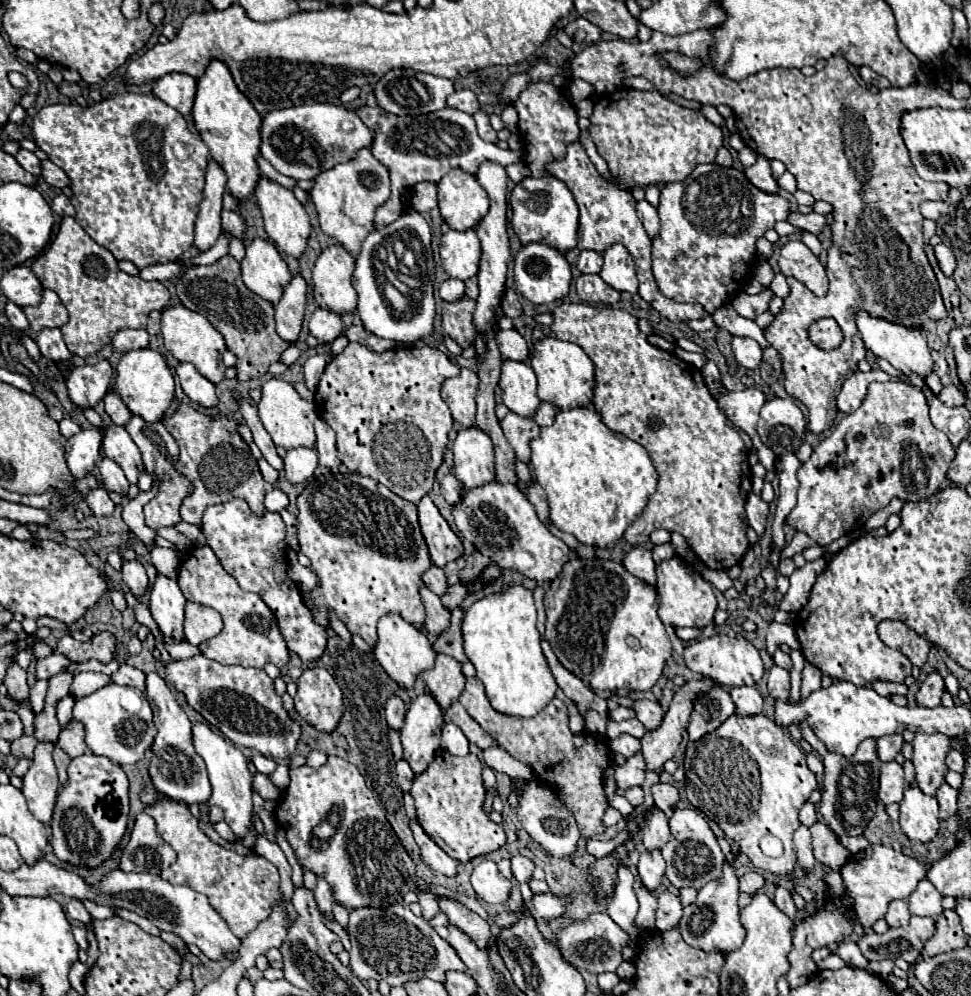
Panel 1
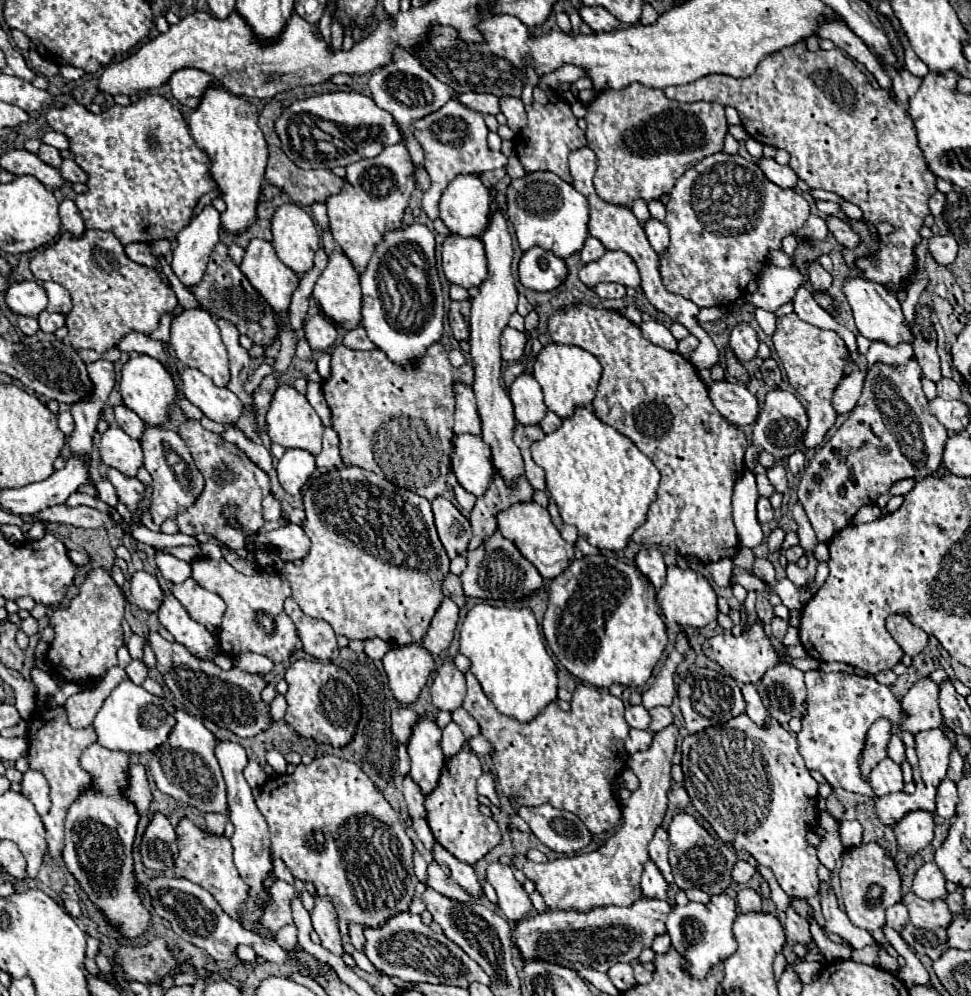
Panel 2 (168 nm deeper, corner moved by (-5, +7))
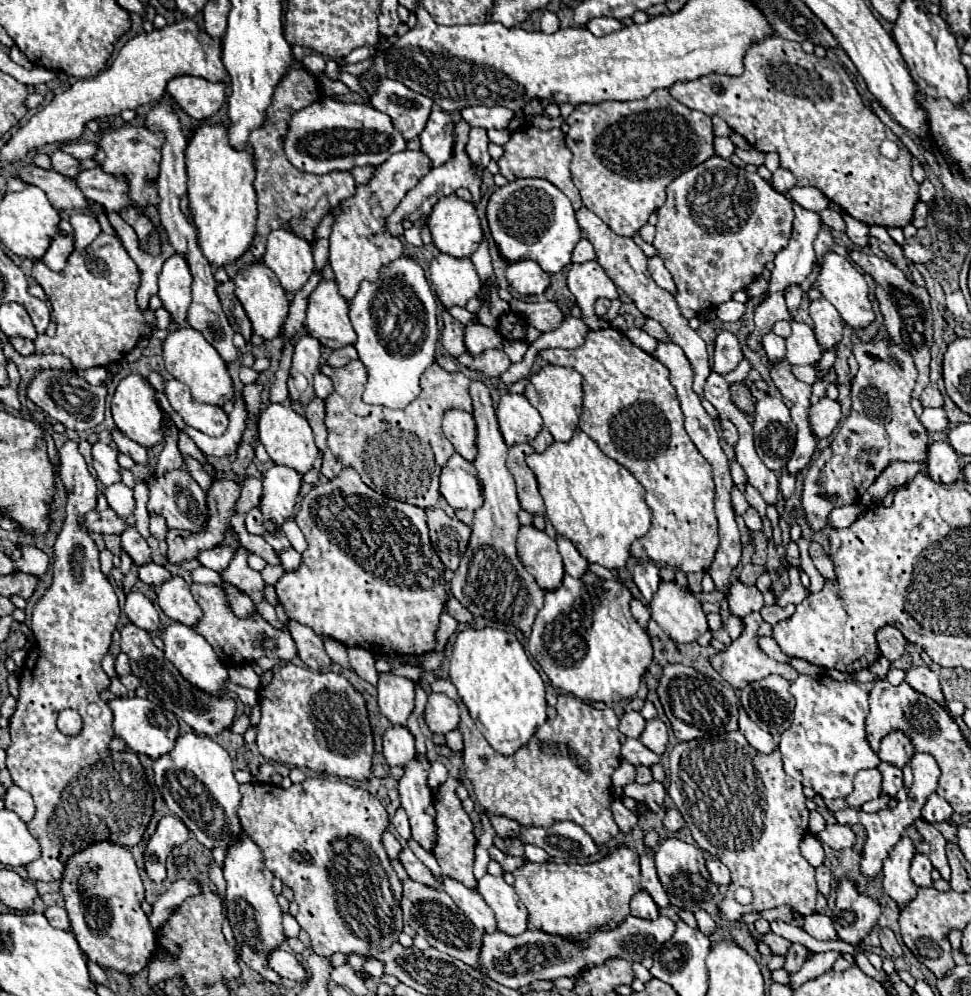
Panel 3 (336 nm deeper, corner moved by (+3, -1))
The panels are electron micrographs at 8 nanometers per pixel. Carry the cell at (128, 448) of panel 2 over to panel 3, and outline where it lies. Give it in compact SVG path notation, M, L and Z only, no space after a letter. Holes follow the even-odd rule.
M94 443L92 447L92 459L94 459L94 469L98 475L98 481L104 483L104 487L110 487L120 481L120 465L116 461L118 449L110 447L106 443Z

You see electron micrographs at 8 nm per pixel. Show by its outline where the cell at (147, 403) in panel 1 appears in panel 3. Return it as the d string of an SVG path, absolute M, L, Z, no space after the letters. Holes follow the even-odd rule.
M128 375L126 379L120 381L120 385L116 387L116 393L112 397L112 419L116 423L116 427L126 435L130 437L132 441L136 441L138 445L142 447L154 447L158 443L164 441L164 415L160 411L160 405L156 403L154 399L154 389L152 385L142 379L140 375Z

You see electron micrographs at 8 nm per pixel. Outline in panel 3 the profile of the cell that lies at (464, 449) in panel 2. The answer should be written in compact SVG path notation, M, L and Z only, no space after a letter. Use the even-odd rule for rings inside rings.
M454 453L442 467L440 495L452 509L476 511L482 505L482 489L476 479L476 469L458 453Z

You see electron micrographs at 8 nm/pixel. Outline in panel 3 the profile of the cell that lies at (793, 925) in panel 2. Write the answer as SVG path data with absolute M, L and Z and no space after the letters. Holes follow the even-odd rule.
M792 943L792 947L788 949L788 955L786 955L786 963L784 963L784 969L788 971L788 975L794 975L802 967L806 953L808 953L808 949L804 945Z

